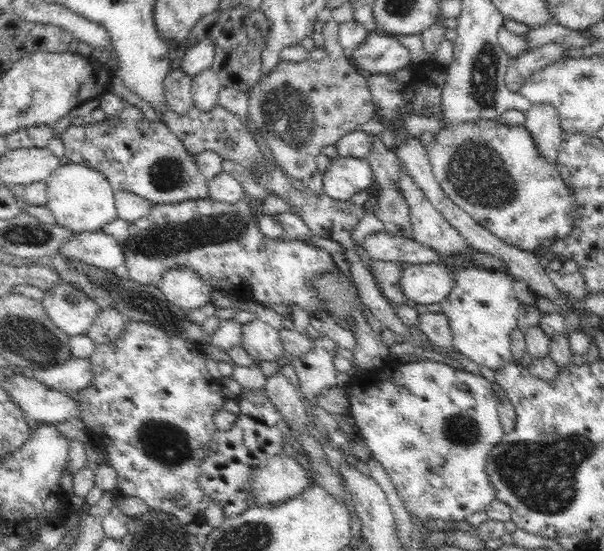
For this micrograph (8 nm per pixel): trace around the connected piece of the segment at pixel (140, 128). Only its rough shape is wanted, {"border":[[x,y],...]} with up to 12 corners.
{"border":[[135,105],[59,136],[153,204],[210,198],[181,140]]}

